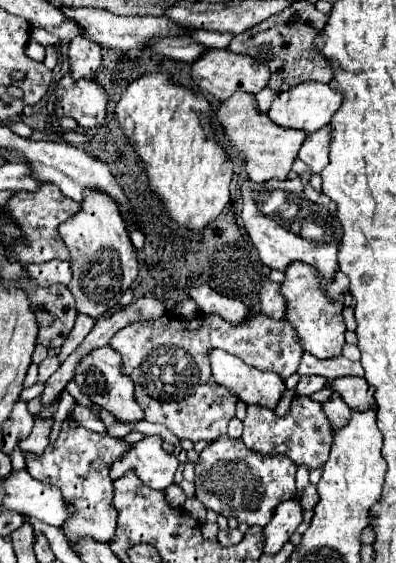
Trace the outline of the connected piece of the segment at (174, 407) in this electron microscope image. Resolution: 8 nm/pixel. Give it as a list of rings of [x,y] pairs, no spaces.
[[[255,311],[249,321],[229,325],[223,317],[199,313],[193,319],[181,319],[173,313],[157,321],[137,321],[125,331],[115,333],[111,347],[123,357],[123,371],[135,383],[137,403],[145,411],[145,419],[165,425],[179,439],[215,441],[227,433],[227,423],[235,415],[237,395],[217,385],[211,375],[209,351],[223,349],[241,361],[261,370],[270,370],[281,379],[297,373],[301,361],[301,343],[289,321],[275,321]]]

